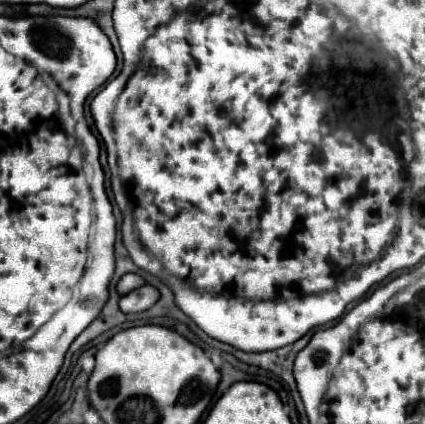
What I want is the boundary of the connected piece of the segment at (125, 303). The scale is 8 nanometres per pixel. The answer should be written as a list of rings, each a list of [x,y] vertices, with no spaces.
[[[144,285],[144,287],[138,287],[136,291],[122,295],[118,305],[120,305],[122,313],[140,313],[140,311],[150,309],[158,301],[158,297],[160,297],[160,293],[156,287]]]

